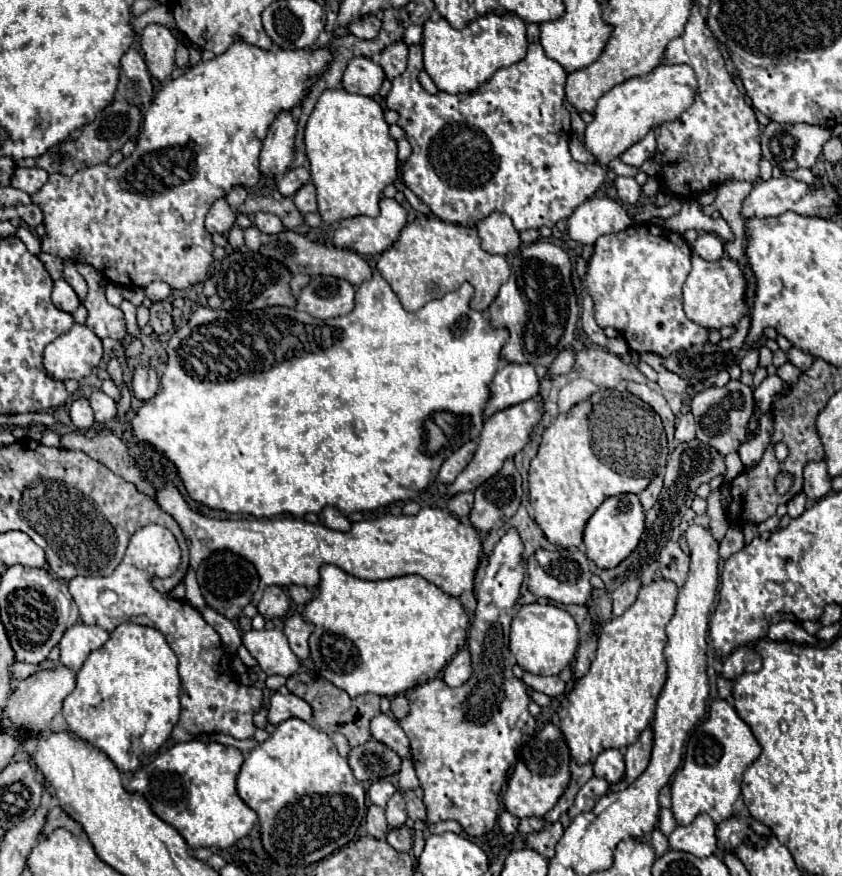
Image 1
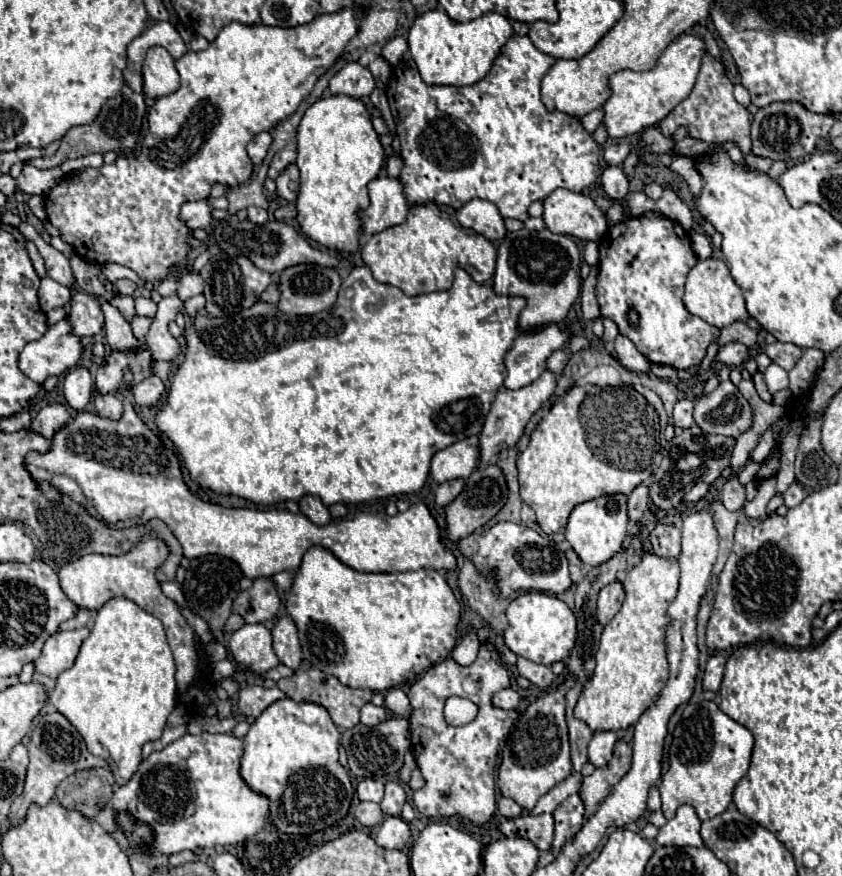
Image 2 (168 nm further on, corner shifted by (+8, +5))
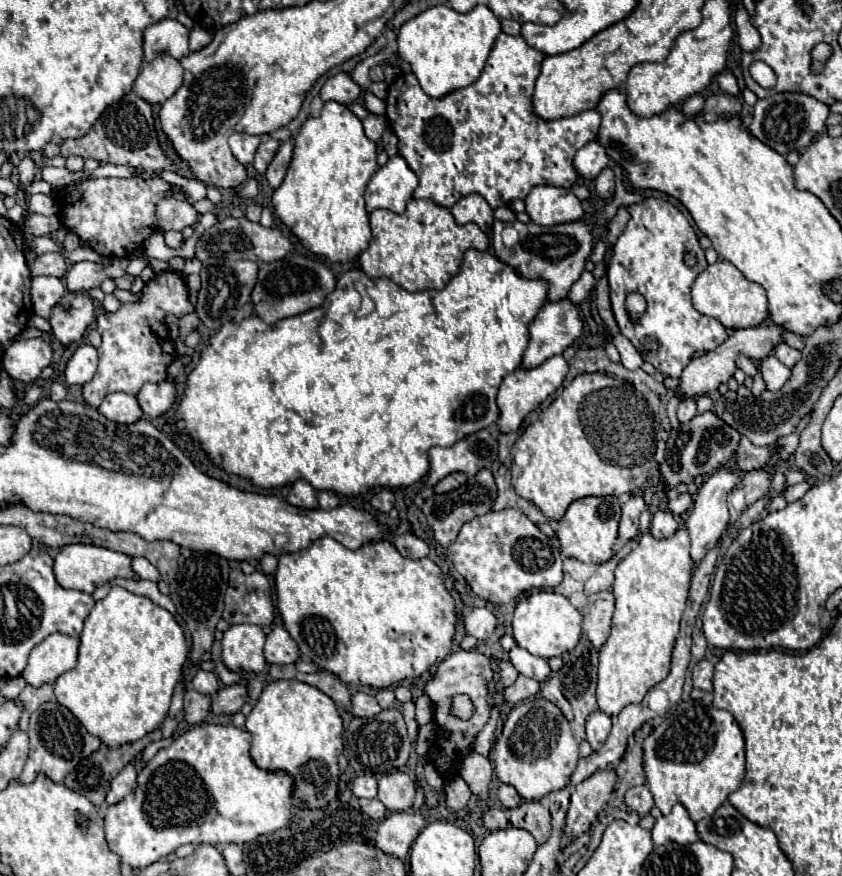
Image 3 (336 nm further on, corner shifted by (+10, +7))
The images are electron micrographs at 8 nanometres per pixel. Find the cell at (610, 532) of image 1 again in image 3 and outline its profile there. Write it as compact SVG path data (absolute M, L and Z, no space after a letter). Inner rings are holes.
M582 497L574 501L566 515L558 521L556 537L560 541L560 551L566 557L574 557L582 563L604 563L614 551L612 545L618 537L618 521L620 521L620 503L616 497Z

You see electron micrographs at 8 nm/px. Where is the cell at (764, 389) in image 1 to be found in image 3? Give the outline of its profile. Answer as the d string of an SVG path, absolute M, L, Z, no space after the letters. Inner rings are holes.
M768 355L766 359L762 359L762 363L760 363L760 373L762 373L762 377L764 377L764 381L766 381L766 387L770 389L770 391L778 391L778 389L782 389L782 385L788 381L788 377L790 377L790 369L784 365L784 363L780 363L774 355Z

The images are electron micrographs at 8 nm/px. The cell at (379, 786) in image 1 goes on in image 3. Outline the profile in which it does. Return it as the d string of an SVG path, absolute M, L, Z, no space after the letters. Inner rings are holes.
M362 775L362 777L356 777L354 783L352 783L352 791L356 797L377 797L377 779L374 775Z

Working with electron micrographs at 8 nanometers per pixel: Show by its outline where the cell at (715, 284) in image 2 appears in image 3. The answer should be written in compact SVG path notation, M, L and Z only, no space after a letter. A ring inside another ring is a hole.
M716 261L714 265L708 265L698 279L692 285L692 303L694 307L718 319L728 329L740 329L740 327L756 327L760 325L770 313L768 313L768 299L762 285L748 281L730 261Z

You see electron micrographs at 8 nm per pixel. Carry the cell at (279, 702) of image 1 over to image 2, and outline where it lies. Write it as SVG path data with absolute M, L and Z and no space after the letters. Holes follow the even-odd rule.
M248 685L240 689L240 699L238 699L238 709L246 717L260 717L264 709L268 709L274 701L280 701L286 697L278 687L266 689L262 685Z

